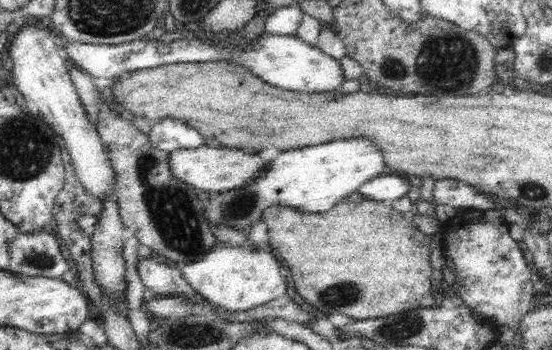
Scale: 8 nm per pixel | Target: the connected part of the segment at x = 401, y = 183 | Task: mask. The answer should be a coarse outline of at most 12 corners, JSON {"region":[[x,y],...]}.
{"region":[[385,174],[363,183],[367,200],[397,200],[409,190],[409,180]]}

